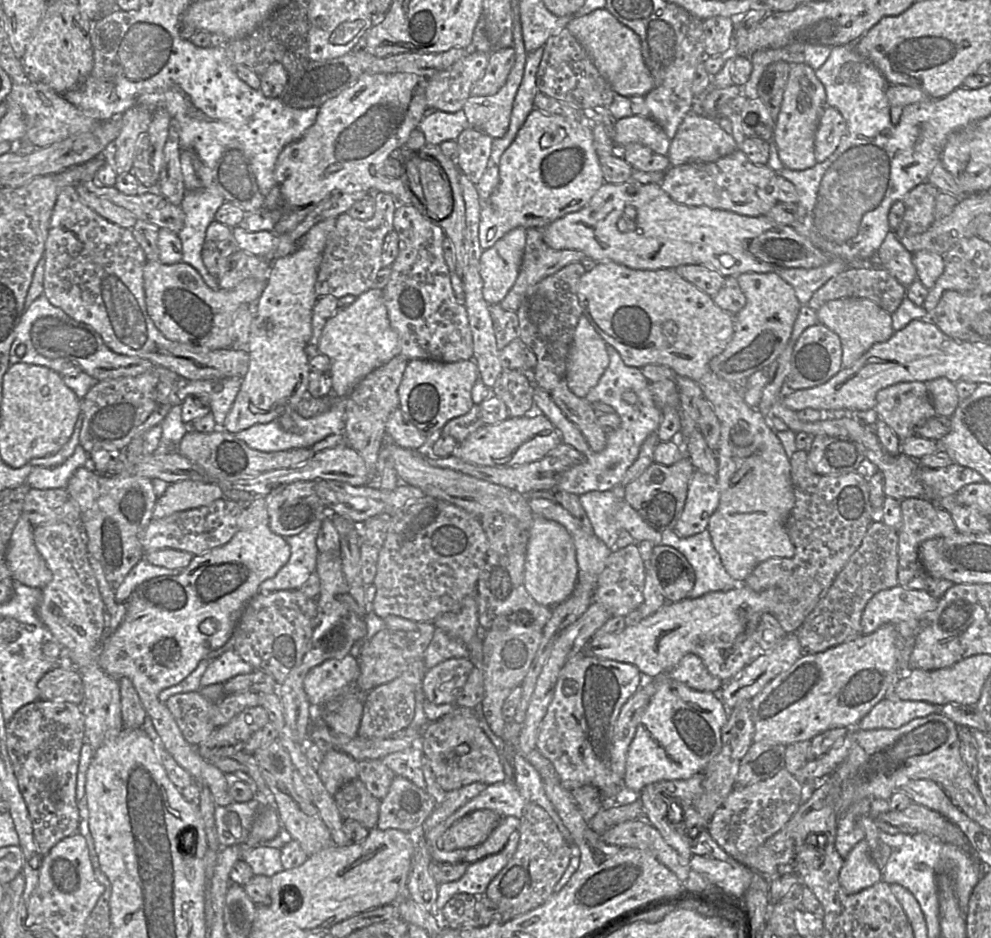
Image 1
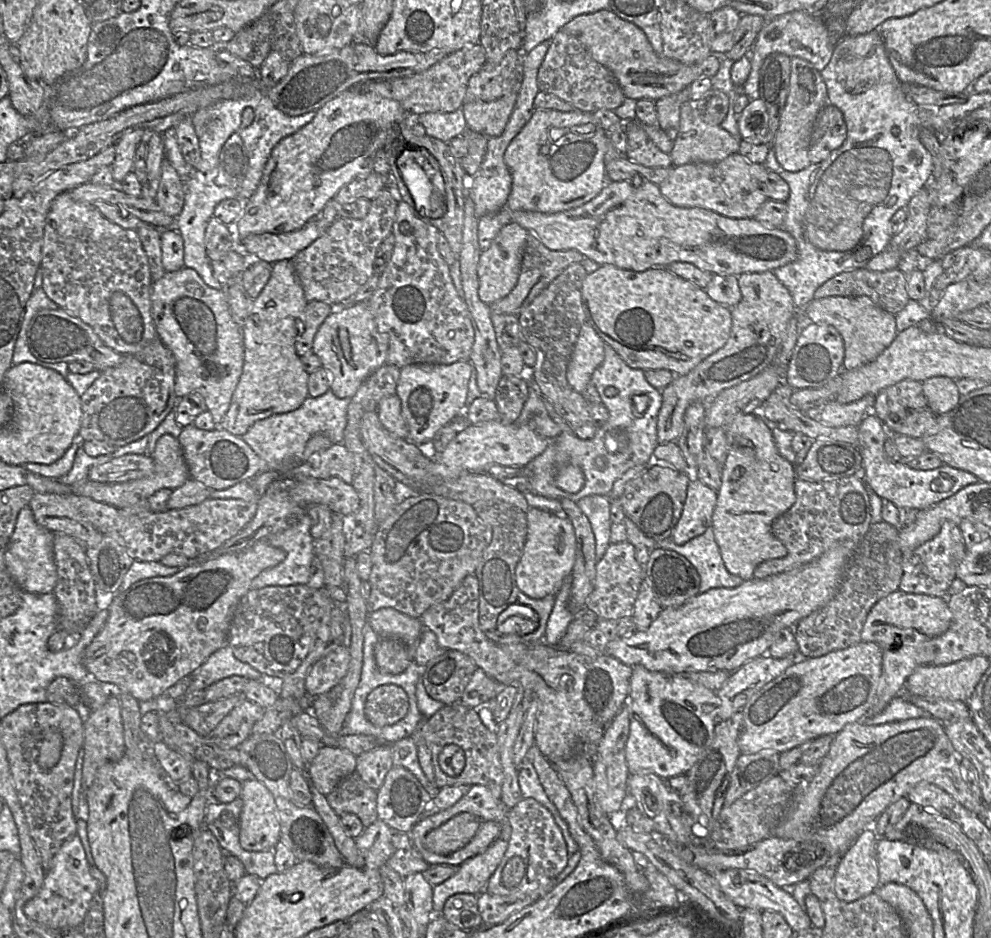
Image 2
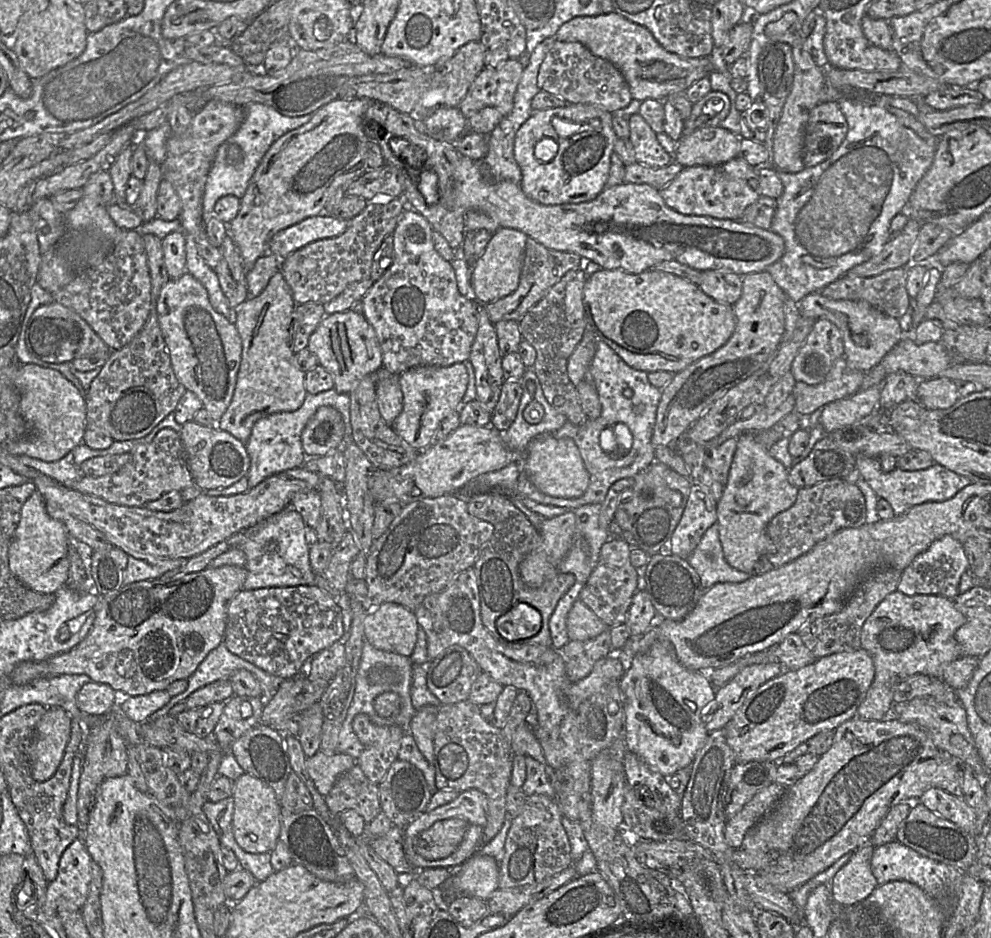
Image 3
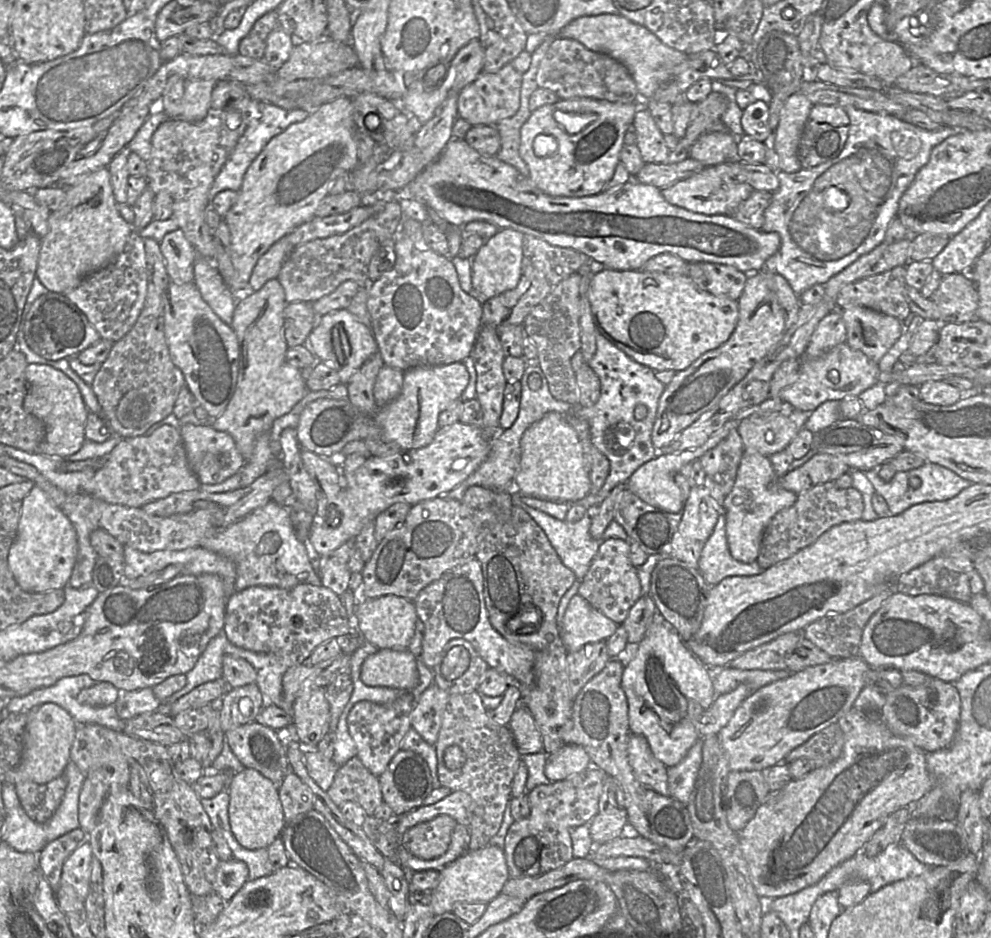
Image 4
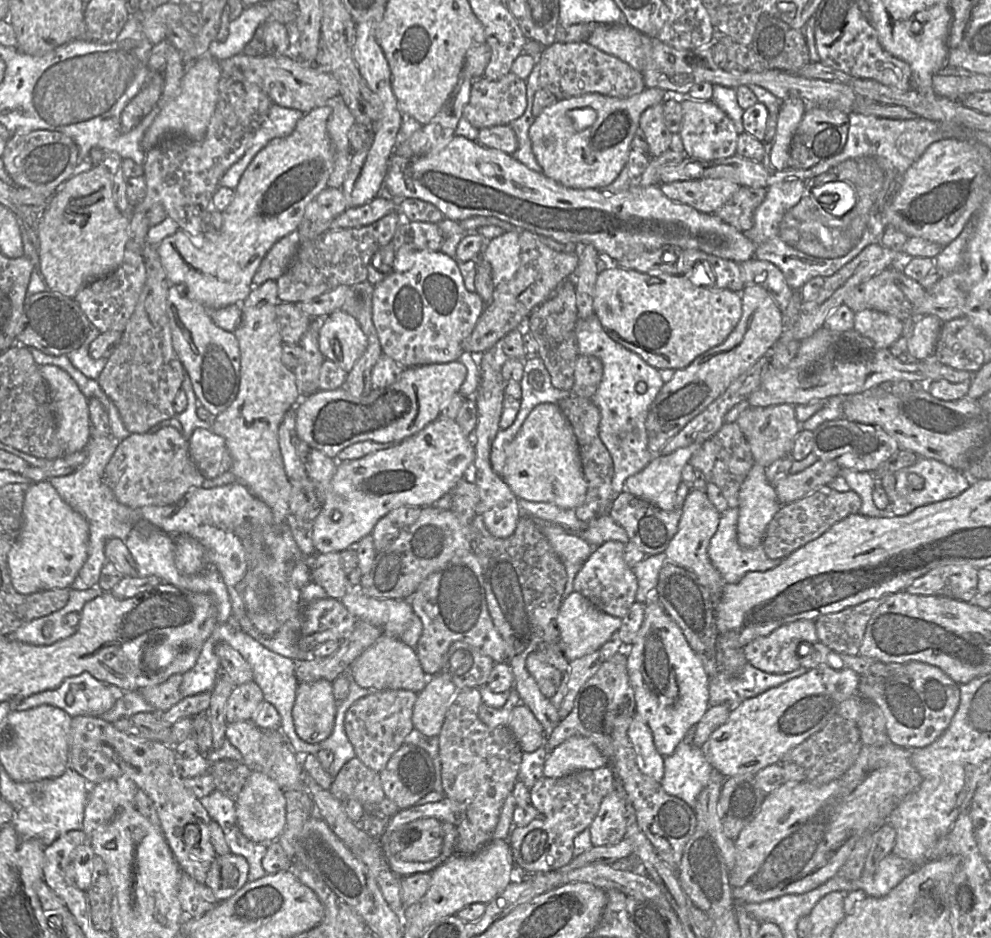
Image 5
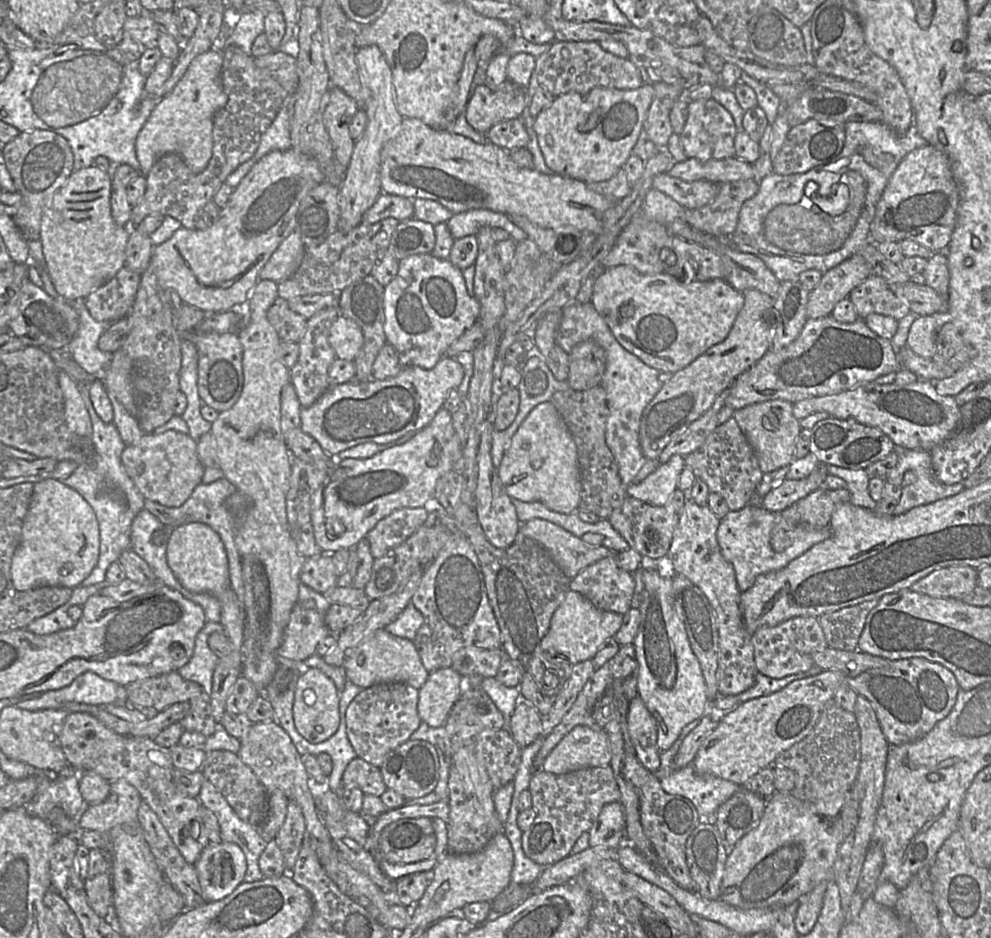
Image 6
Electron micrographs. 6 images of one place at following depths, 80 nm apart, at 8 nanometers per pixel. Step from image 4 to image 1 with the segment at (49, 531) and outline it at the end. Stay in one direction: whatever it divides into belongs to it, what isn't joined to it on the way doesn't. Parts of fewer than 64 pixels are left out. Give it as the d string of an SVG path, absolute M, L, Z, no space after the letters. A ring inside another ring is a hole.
M22 515L13 529L5 560L11 576L31 588L44 588L52 572L39 554L33 539L34 526Z

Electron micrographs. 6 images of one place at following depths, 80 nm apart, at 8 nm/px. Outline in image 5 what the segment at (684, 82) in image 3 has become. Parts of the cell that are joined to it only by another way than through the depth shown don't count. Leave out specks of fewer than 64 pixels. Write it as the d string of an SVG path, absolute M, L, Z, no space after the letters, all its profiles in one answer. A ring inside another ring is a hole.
M599 24L587 43L617 57L641 73L645 55L650 50L651 38L628 24Z

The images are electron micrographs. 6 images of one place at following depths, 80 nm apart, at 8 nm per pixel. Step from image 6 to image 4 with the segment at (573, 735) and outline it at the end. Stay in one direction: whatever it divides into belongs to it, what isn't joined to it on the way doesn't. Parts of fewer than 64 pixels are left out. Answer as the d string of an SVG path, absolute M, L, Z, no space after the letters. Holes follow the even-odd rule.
M564 744L555 754L548 755L544 773L551 782L564 780L592 765L587 752L579 745Z

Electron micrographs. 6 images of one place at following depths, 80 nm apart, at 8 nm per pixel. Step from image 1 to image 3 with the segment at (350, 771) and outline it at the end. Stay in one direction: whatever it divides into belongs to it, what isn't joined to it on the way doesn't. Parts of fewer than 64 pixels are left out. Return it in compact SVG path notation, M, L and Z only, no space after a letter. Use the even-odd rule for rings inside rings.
M320 750L306 758L309 777L317 791L324 797L330 792L336 779L351 769L355 763L356 760L347 754L338 752L327 754Z

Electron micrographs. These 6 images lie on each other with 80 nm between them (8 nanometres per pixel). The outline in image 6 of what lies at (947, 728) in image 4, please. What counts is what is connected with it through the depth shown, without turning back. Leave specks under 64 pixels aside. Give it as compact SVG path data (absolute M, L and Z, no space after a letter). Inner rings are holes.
M921 657L893 660L881 668L847 677L846 683L870 701L889 745L902 745L925 736L950 713L960 689L949 669Z

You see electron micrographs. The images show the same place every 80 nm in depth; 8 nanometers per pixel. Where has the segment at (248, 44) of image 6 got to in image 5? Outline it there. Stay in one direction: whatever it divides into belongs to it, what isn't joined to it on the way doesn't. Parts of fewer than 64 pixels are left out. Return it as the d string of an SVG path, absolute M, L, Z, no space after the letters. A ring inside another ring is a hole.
M263 5L245 7L240 17L230 21L229 33L224 41L214 40L208 54L218 61L243 53L245 45L252 39L258 26L267 22L270 12Z

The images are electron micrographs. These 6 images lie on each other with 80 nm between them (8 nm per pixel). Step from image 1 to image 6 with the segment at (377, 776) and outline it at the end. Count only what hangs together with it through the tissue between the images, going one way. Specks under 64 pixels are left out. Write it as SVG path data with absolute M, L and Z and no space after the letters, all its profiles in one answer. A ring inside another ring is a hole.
M382 682L363 688L346 709L346 733L357 757L378 768L386 756L419 727L418 690L401 682Z

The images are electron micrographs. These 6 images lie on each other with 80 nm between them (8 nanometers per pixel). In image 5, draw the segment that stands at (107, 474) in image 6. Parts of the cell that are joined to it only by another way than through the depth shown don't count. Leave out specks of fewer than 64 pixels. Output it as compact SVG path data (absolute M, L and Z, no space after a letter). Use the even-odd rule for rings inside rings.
M91 428L91 437L86 446L86 461L73 473L48 479L60 497L76 512L80 513L89 525L87 559L71 588L87 590L97 586L101 569L107 561L104 553L105 542L111 538L125 541L133 526L142 519L140 509L133 509L121 504L111 488L104 482L105 467L113 456L119 442L112 435L102 436Z

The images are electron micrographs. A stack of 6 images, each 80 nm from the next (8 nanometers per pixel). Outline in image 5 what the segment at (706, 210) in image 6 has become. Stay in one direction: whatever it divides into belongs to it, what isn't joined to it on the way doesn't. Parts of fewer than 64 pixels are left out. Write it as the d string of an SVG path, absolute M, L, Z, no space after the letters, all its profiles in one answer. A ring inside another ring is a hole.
M740 186L731 199L713 214L741 232L749 230L754 223L754 212L766 193L766 188Z

